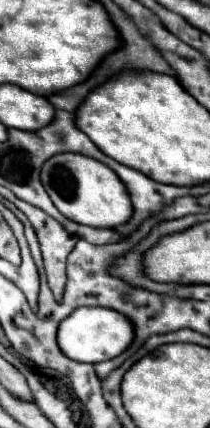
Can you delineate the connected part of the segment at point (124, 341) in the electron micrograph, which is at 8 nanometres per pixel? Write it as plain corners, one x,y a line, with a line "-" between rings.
79,307
59,323
57,345
61,353
79,363
101,363
121,355
133,341
133,329
127,317
103,307

